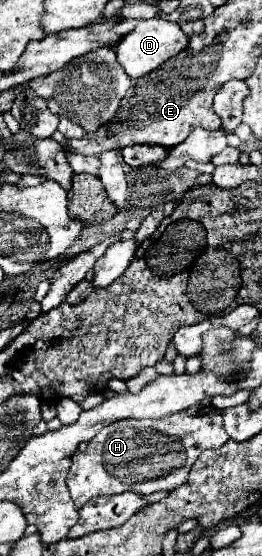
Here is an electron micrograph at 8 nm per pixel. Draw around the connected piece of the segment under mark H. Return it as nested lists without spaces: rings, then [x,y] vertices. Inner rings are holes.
[[[186,411],[172,413],[162,419],[124,419],[104,427],[86,451],[72,455],[72,467],[66,477],[68,491],[76,509],[96,495],[116,495],[134,491],[140,495],[156,491],[172,491],[188,479],[188,471],[198,455],[206,449],[216,449],[228,441],[220,411],[204,415],[188,415]]]

